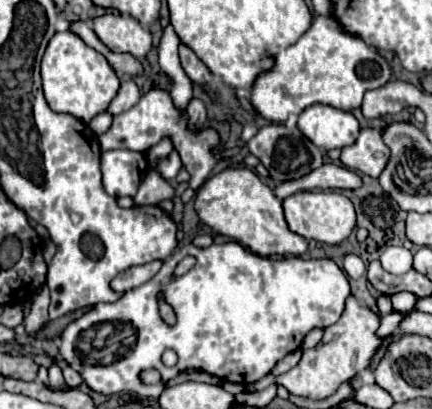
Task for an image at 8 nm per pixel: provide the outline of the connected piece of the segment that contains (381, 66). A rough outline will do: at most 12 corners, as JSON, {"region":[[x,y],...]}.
{"region":[[333,16],[273,54],[251,104],[285,122],[361,106],[391,66]]}

